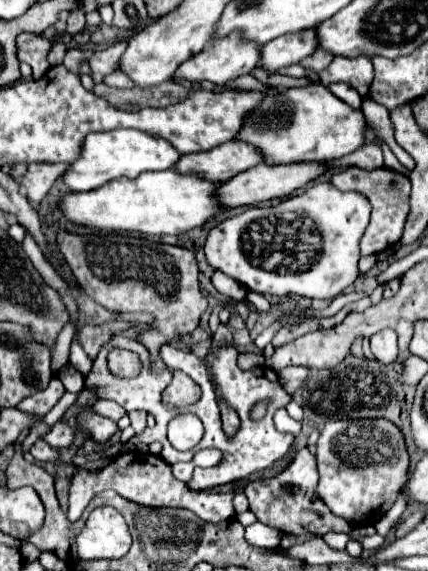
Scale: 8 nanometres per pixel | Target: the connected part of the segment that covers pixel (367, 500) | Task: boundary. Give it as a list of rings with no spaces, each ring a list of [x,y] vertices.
[[[383,417],[327,421],[317,439],[319,487],[317,495],[339,517],[357,525],[371,525],[391,509],[409,473],[405,437]]]

